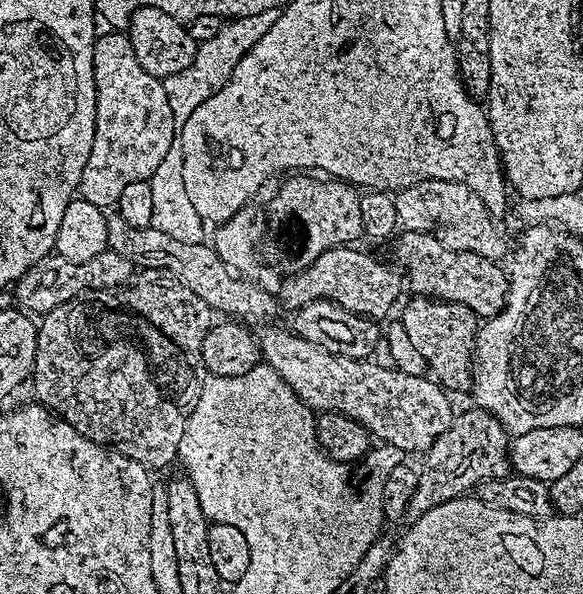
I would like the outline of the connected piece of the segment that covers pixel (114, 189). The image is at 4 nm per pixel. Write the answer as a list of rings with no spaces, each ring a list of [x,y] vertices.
[[[105,33],[93,42],[95,79],[95,139],[79,186],[80,200],[108,210],[116,206],[123,187],[135,180],[148,181],[175,140],[171,103],[160,77],[147,75],[135,59],[128,36]]]

